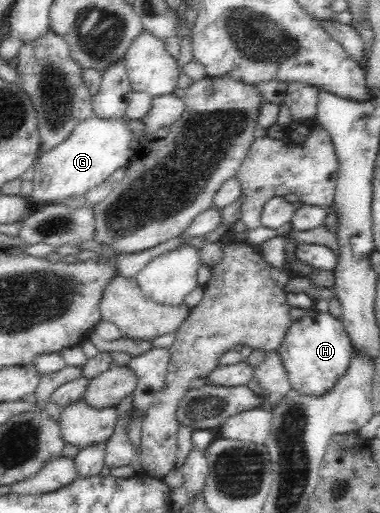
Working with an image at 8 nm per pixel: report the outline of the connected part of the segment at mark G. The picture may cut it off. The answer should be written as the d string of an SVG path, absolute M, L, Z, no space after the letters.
M97 115L82 120L69 135L69 138L50 152L41 154L37 167L29 175L34 181L34 189L28 197L30 204L69 202L76 195L84 195L118 168L129 165L133 131L129 127L128 116L104 119Z

